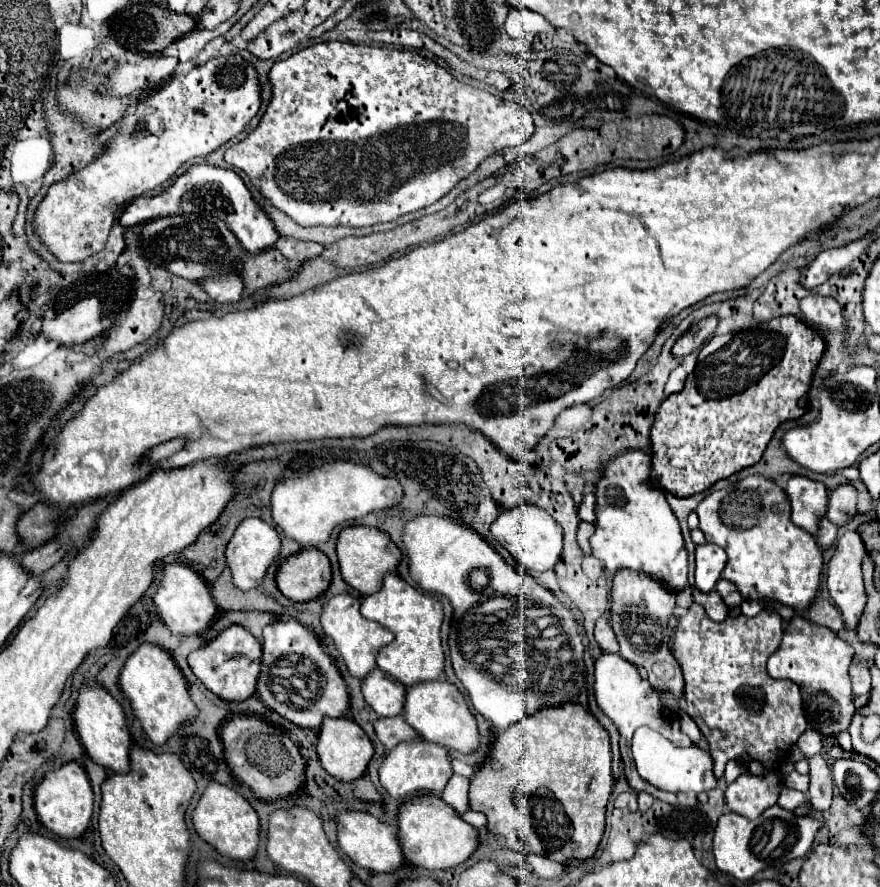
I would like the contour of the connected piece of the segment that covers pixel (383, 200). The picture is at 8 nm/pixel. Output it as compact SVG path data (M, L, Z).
M325 42L309 46L287 60L275 62L275 66L269 72L271 82L271 102L259 122L259 126L249 134L245 140L233 144L225 152L225 162L243 170L251 184L261 192L265 200L271 202L277 210L285 212L293 222L299 226L375 226L393 222L409 212L421 210L439 198L443 198L453 186L457 186L461 180L465 180L469 174L473 174L483 160L493 156L495 152L511 146L519 146L527 142L533 134L533 118L531 114L517 104L515 100L505 100L497 94L491 94L483 88L471 86L463 80L457 80L447 68L439 66L435 60L425 58L413 50L393 50L393 48L379 48L379 46L363 46L363 44L351 44L351 42Z

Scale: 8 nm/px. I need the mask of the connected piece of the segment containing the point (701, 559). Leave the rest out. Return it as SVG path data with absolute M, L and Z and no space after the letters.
M701 544L697 546L697 568L695 568L695 586L701 592L711 592L721 576L721 568L725 566L725 552L717 544Z

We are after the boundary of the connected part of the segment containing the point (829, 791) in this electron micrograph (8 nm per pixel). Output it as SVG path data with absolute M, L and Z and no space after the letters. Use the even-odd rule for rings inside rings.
M817 754L813 756L813 760L809 760L809 778L811 778L811 786L809 786L809 800L813 804L813 808L825 812L831 806L831 798L833 798L833 778L831 778L831 770L827 766L827 760Z

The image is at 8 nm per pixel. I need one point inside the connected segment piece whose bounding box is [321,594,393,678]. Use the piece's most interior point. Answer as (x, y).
(358, 640)

